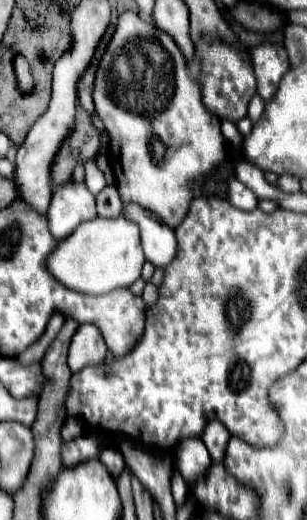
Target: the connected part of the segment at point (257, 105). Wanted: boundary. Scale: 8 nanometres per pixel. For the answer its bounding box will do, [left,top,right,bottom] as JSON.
[249,95,265,123]

